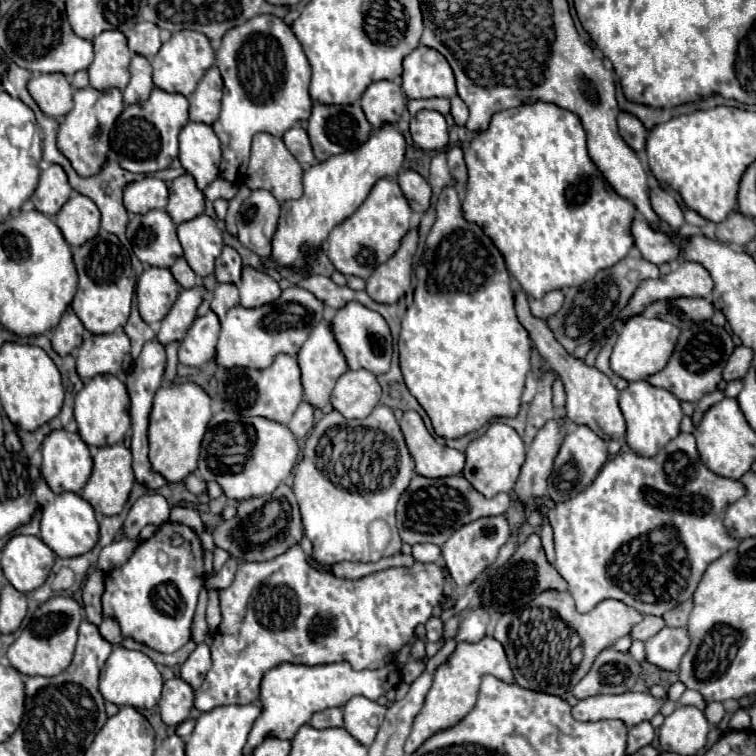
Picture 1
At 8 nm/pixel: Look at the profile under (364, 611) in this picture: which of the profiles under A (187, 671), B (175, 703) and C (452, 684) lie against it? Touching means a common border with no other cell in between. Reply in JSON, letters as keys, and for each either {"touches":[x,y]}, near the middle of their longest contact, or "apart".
{"A":{"touches":[208,669]},"B":{"touches":[193,700]},"C":"apart"}

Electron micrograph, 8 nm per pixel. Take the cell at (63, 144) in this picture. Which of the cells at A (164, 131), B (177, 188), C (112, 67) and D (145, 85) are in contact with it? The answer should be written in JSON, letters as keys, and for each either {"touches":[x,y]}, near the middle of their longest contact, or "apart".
{"A":{"touches":[111,129]},"B":"apart","C":{"touches":[105,90]},"D":{"touches":[122,98]}}

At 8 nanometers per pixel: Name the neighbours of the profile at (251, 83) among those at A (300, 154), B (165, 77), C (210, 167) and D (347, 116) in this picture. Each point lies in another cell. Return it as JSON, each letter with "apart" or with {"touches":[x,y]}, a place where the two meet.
{"A":{"touches":[290,127]},"B":{"touches":[215,56]},"C":{"touches":[220,149]},"D":{"touches":[311,112]}}

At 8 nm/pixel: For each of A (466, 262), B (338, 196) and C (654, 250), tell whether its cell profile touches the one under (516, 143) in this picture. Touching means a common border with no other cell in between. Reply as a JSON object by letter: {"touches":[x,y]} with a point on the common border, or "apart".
{"A":{"touches":[486,236]},"B":"apart","C":{"touches":[629,229]}}

